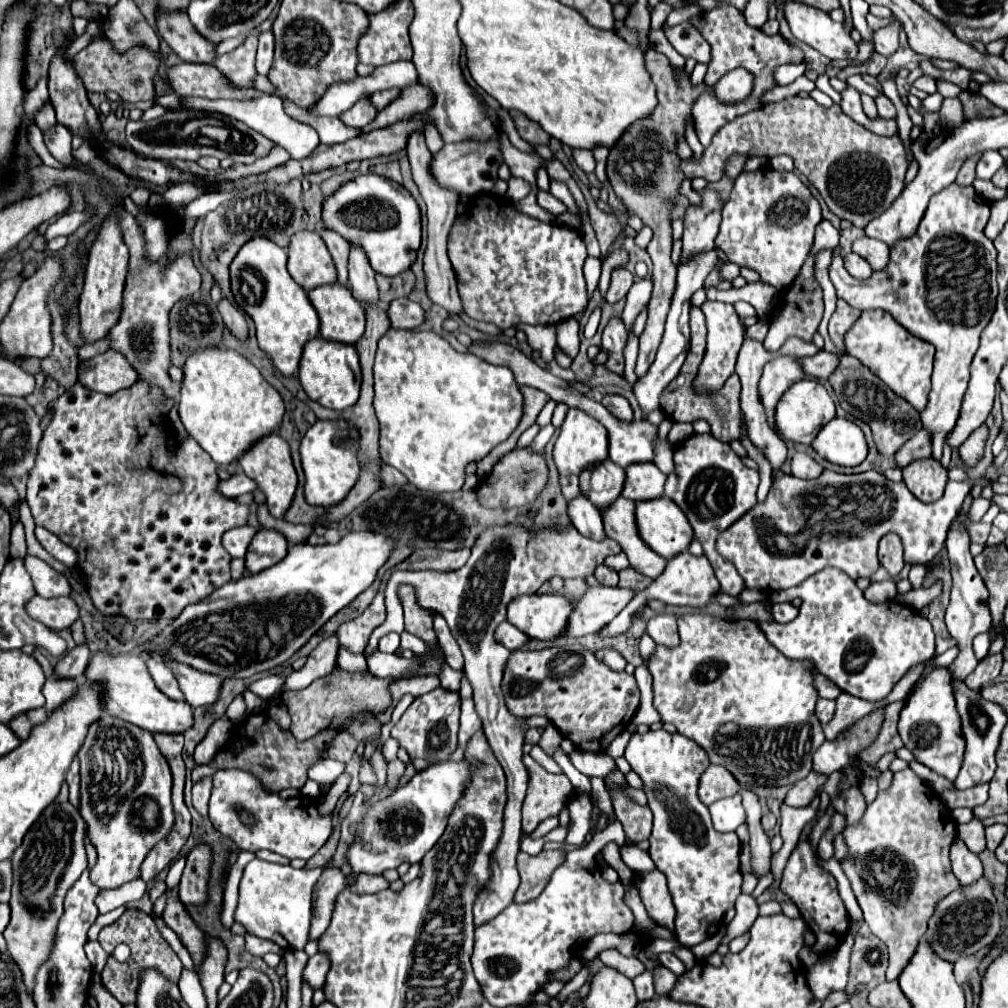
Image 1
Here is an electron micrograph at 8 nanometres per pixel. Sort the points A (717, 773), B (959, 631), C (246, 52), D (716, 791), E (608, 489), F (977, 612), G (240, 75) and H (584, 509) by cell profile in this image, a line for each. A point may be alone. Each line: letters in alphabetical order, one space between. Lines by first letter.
A D
B F
C G
E
H

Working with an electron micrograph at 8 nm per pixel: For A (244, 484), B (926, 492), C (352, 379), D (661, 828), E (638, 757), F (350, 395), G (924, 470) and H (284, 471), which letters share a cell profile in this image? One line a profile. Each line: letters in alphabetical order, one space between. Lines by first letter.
A
B G
C F
D E
H

